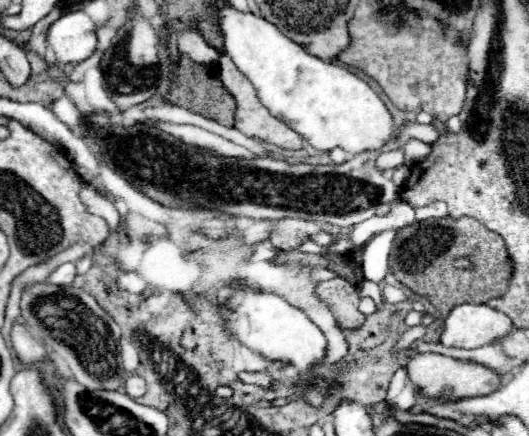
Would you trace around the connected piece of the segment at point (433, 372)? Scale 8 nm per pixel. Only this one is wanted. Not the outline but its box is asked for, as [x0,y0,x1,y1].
[406,352,502,400]

